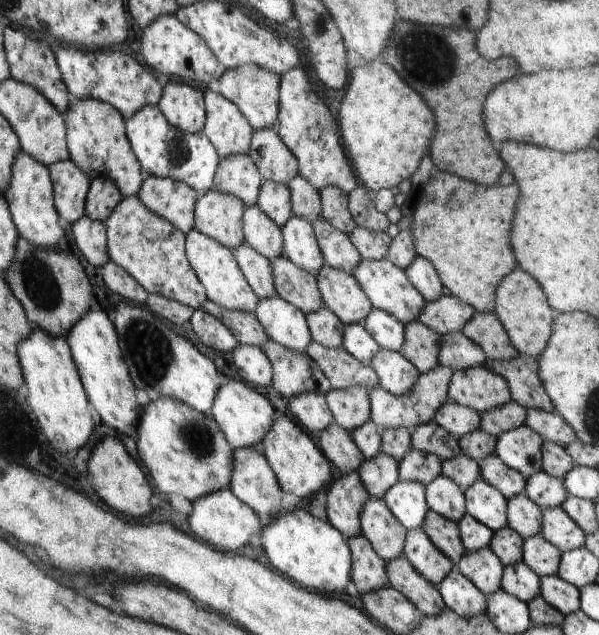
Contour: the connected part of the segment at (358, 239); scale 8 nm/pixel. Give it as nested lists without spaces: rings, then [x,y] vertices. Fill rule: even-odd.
[[[358,226],[349,237],[363,261],[377,261],[385,258],[392,241],[385,231],[371,231]]]

